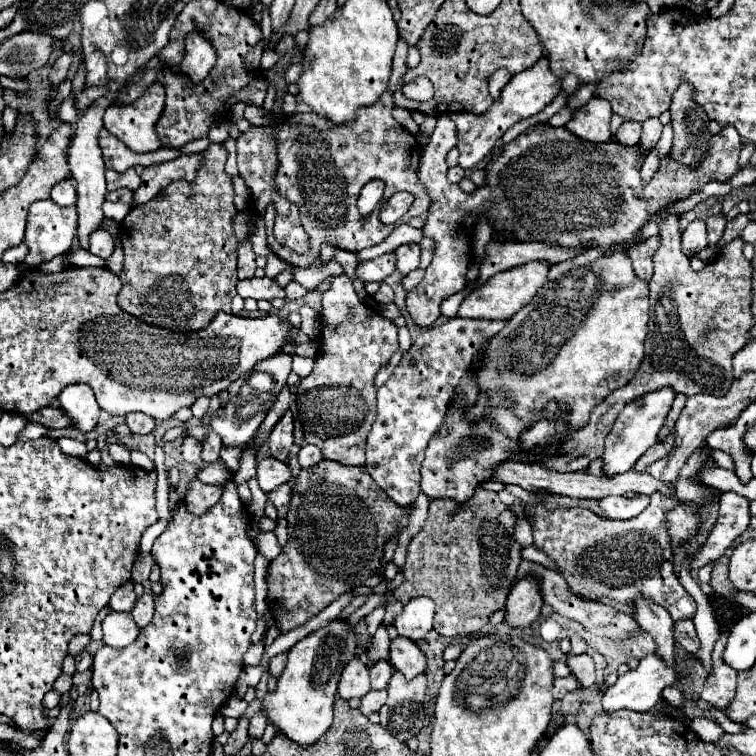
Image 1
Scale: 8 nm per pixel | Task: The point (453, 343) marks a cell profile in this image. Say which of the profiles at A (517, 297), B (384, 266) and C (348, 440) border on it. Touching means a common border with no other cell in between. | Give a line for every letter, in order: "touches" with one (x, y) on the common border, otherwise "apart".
A: touches (481, 318)
B: apart
C: touches (371, 426)

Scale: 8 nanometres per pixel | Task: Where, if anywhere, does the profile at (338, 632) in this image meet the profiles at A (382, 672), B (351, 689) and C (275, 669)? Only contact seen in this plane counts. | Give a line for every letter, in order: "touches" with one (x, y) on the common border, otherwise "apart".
A: apart
B: touches (341, 673)
C: touches (285, 665)

